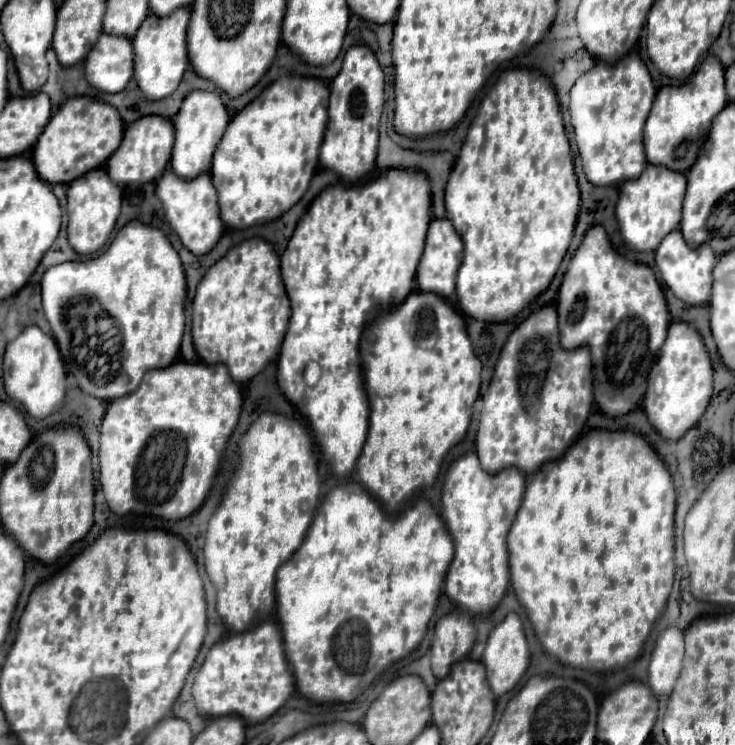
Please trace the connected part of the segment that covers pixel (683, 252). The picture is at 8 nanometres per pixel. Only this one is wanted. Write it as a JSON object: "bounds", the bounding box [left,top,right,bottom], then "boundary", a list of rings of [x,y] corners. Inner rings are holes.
{"bounds":[656,229,716,305],"boundary":[[[678,229],[668,233],[668,237],[664,237],[664,241],[656,249],[656,265],[664,283],[672,289],[672,293],[678,299],[682,299],[688,305],[704,305],[710,301],[714,263],[716,263],[716,253],[710,249],[710,245],[700,245],[692,249],[688,241],[684,241]]]}

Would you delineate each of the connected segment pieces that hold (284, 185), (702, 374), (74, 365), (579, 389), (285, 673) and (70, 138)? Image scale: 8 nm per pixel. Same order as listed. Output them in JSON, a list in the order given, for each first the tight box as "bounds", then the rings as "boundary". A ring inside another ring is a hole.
[{"bounds":[210,75,328,229],"boundary":[[[286,75],[232,117],[210,169],[226,227],[246,229],[268,223],[302,199],[318,167],[328,95],[328,83],[322,79]]]},{"bounds":[642,321,712,441],"boundary":[[[674,321],[668,327],[668,337],[652,365],[642,409],[654,429],[670,441],[680,439],[698,423],[712,397],[712,361],[700,333],[684,321]]]},{"bounds":[42,219,186,401],"boundary":[[[138,219],[126,223],[98,259],[66,261],[48,267],[42,275],[42,305],[62,353],[64,367],[76,377],[84,393],[104,401],[132,393],[148,369],[170,365],[180,357],[186,325],[184,297],[186,279],[176,249],[160,229],[144,225]]]},{"bounds":[476,303,594,473],"boundary":[[[552,303],[534,311],[510,333],[482,403],[476,453],[488,473],[510,465],[530,473],[546,459],[558,459],[572,445],[594,405],[592,361],[586,345],[562,349],[558,311]]]},{"bounds":[192,621,294,723],"boundary":[[[262,621],[252,631],[230,633],[210,647],[196,673],[192,695],[200,715],[240,715],[258,723],[276,713],[294,691],[294,675],[284,655],[284,641],[274,621]]]},{"bounds":[34,97,124,183],"boundary":[[[88,97],[68,99],[60,111],[50,119],[44,133],[34,147],[34,165],[42,181],[70,183],[88,173],[88,169],[102,167],[106,159],[118,149],[124,135],[124,123],[118,109],[98,103]]]}]

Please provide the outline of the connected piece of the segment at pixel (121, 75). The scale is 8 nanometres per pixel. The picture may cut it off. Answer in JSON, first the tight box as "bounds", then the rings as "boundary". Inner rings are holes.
{"bounds":[86,33,132,93],"boundary":[[[102,33],[86,57],[86,79],[104,93],[122,91],[132,77],[132,41]]]}

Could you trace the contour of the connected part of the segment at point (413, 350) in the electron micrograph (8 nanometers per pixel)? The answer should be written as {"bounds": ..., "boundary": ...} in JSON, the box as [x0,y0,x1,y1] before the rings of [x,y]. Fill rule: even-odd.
{"bounds":[356,293,482,511],"boundary":[[[410,293],[394,309],[386,309],[376,315],[364,329],[360,339],[360,357],[364,369],[364,385],[370,401],[370,427],[364,449],[356,463],[356,473],[372,497],[382,501],[388,511],[400,511],[410,501],[416,489],[432,485],[440,471],[440,463],[448,449],[458,443],[470,425],[472,405],[480,393],[482,363],[472,349],[464,319],[436,293]],[[424,309],[434,311],[438,341],[434,349],[422,349],[412,333],[416,315]]]}

